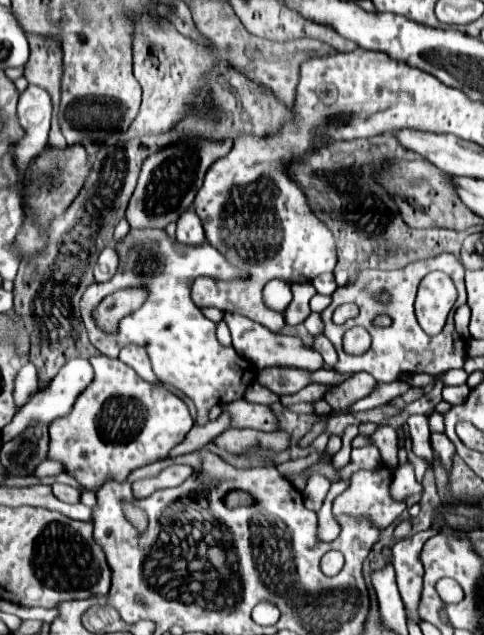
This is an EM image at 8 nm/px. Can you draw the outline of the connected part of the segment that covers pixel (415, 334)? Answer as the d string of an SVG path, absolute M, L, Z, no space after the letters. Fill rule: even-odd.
M438 255L438 257L432 257L432 259L426 259L426 261L418 261L418 263L410 263L398 271L382 271L382 269L362 269L354 275L354 279L344 285L344 287L338 287L334 293L332 293L332 303L322 311L322 321L324 321L324 335L334 343L334 349L338 353L338 363L334 365L334 371L338 373L358 373L358 371L366 371L370 373L376 381L382 381L382 383L390 383L390 381L396 381L400 375L404 373L410 373L410 375L416 375L416 373L426 373L430 377L436 377L438 373L442 371L448 371L448 369L454 369L454 367L464 367L464 361L466 361L466 343L464 339L456 333L454 329L454 311L458 305L466 303L466 289L464 289L464 267L462 263L454 257L454 255ZM430 271L444 271L452 277L456 289L458 289L458 299L454 303L454 309L452 309L452 317L448 317L448 325L444 327L444 333L440 333L436 339L428 337L422 327L418 325L416 317L414 317L414 295L416 295L416 289L418 289L418 283L422 281L424 275L428 275ZM370 279L372 281L372 287L370 291L362 291L360 285ZM376 293L388 293L390 295L390 301L388 303L380 303L376 305ZM342 303L356 303L360 307L360 315L346 321L344 325L334 325L332 323L332 313L338 305ZM380 313L386 313L392 317L392 325L390 327L374 327L372 325L372 319ZM354 325L360 325L364 327L370 335L372 335L372 347L360 355L360 357L352 357L352 355L346 355L342 351L342 335L352 329Z

